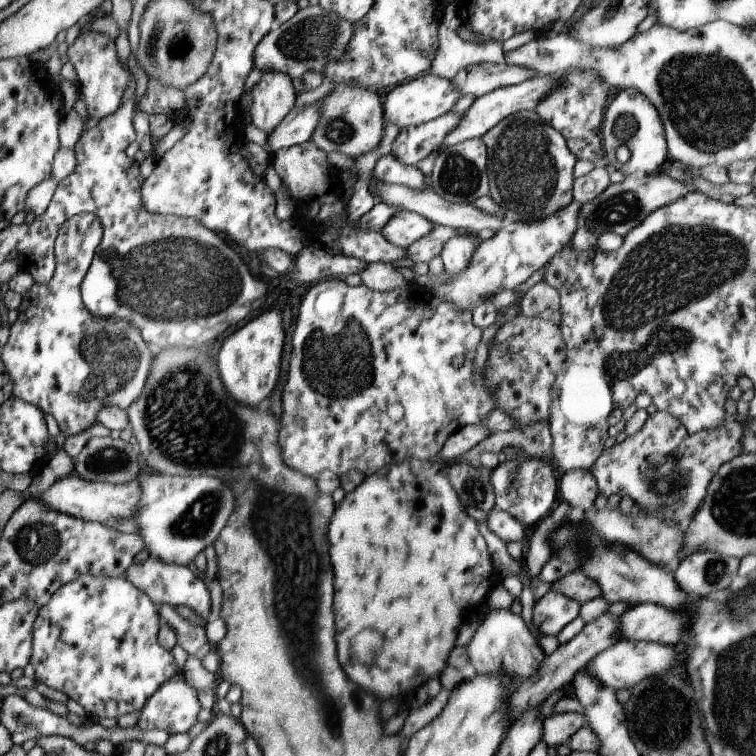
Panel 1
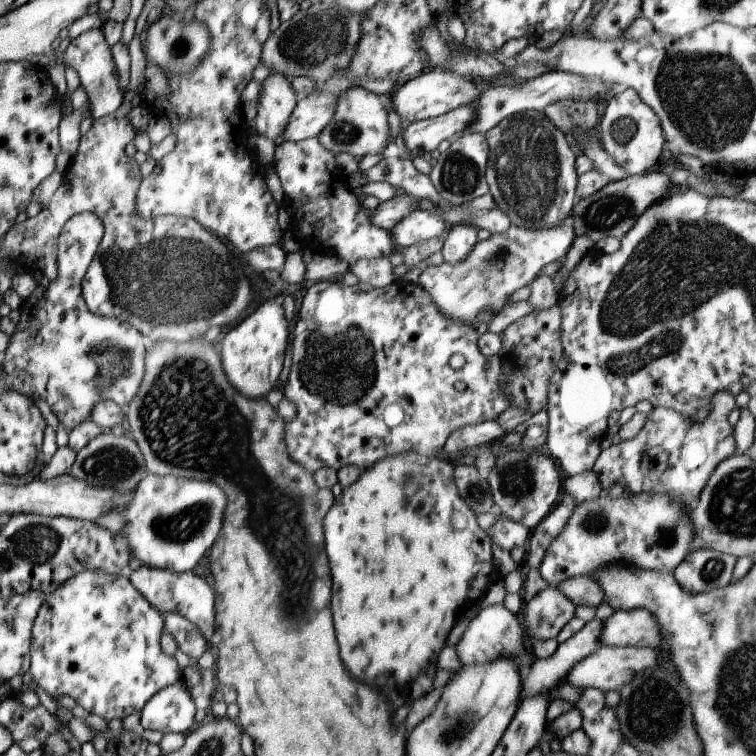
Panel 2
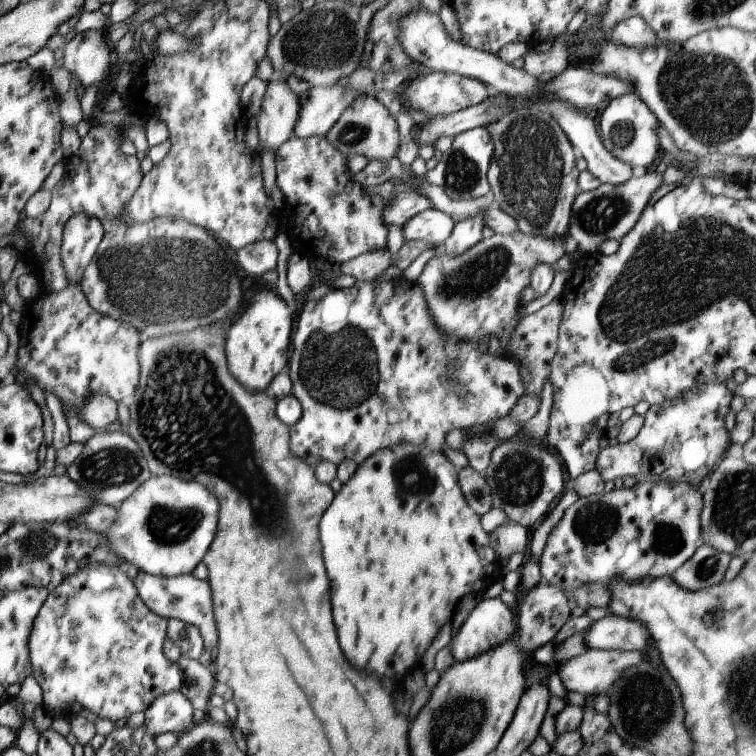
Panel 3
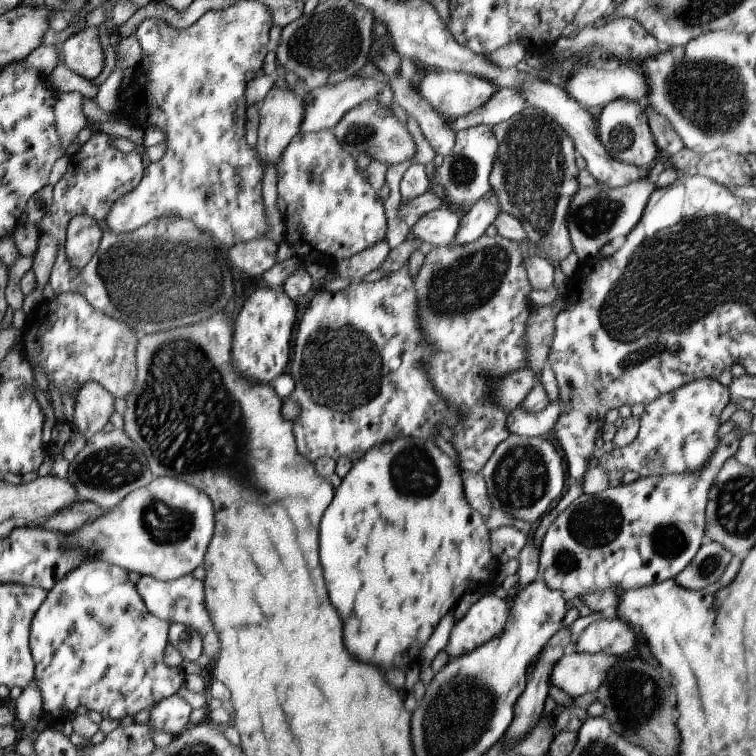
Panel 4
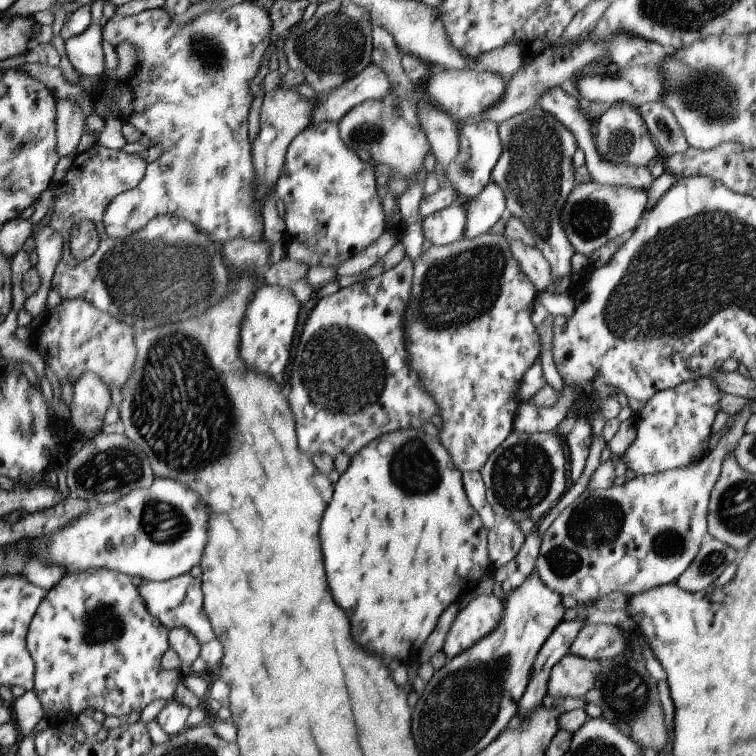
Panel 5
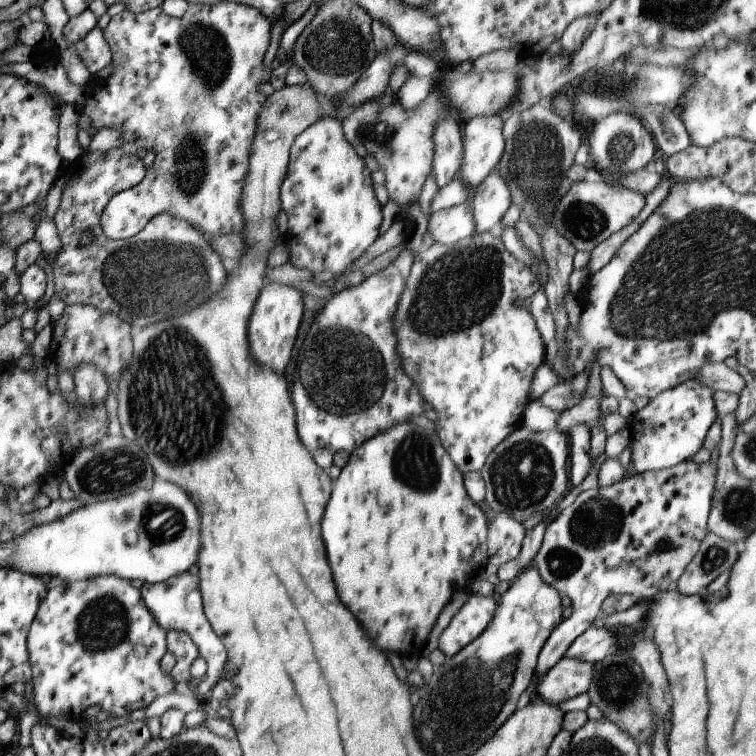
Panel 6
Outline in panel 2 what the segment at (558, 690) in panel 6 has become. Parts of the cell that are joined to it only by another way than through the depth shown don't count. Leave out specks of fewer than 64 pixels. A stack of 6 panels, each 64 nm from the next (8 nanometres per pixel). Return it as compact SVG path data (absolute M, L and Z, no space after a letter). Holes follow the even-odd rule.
M599 646L593 654L583 658L567 676L567 684L573 688L597 688L601 692L619 690L623 684L629 684L637 674L645 672L647 668L657 666L659 652L655 648L637 648L637 646Z

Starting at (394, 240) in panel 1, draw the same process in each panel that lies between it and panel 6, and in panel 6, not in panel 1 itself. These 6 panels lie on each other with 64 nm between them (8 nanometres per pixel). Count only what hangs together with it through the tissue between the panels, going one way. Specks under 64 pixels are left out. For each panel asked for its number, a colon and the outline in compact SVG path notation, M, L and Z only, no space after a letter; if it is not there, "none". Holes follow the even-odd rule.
2: M411 210L405 218L395 222L395 226L389 230L389 234L395 240L397 250L403 250L417 242L441 238L445 228L447 226L441 216L433 216L433 214L427 214L421 210Z
3: M423 210L409 218L407 224L403 224L403 244L405 242L425 242L427 246L439 246L447 240L451 234L455 222L451 216L439 212L439 210Z
4: M437 208L431 210L427 214L423 214L421 218L417 218L417 222L413 226L409 226L409 232L421 240L421 242L429 242L433 246L449 246L455 238L459 226L459 212L451 210L451 208Z
5: M455 200L451 206L423 218L423 238L433 246L449 246L463 238L465 230L465 204Z
6: M469 202L429 214L427 232L435 244L453 246L459 240L473 236L473 208Z

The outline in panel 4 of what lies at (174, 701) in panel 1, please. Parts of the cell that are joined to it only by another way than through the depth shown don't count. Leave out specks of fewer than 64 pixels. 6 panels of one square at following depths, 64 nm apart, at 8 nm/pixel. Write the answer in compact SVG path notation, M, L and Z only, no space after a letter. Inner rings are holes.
M177 694L157 702L153 708L149 708L149 722L147 726L153 730L161 730L165 734L179 736L189 726L189 714L191 708L185 700L181 700Z

